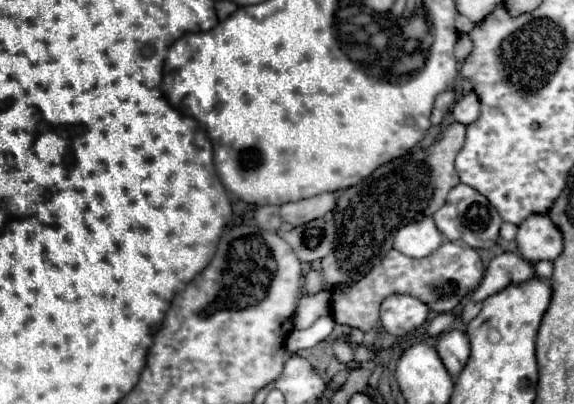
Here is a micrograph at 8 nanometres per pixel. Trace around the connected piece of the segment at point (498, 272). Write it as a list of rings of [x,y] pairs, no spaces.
[[[503,252],[499,256],[495,256],[485,272],[483,282],[479,284],[479,288],[469,296],[469,300],[465,302],[463,310],[461,310],[461,322],[467,324],[471,318],[475,318],[481,310],[481,302],[503,290],[509,284],[519,284],[529,280],[531,276],[535,276],[535,270],[531,266],[531,262],[523,260],[517,252]]]

